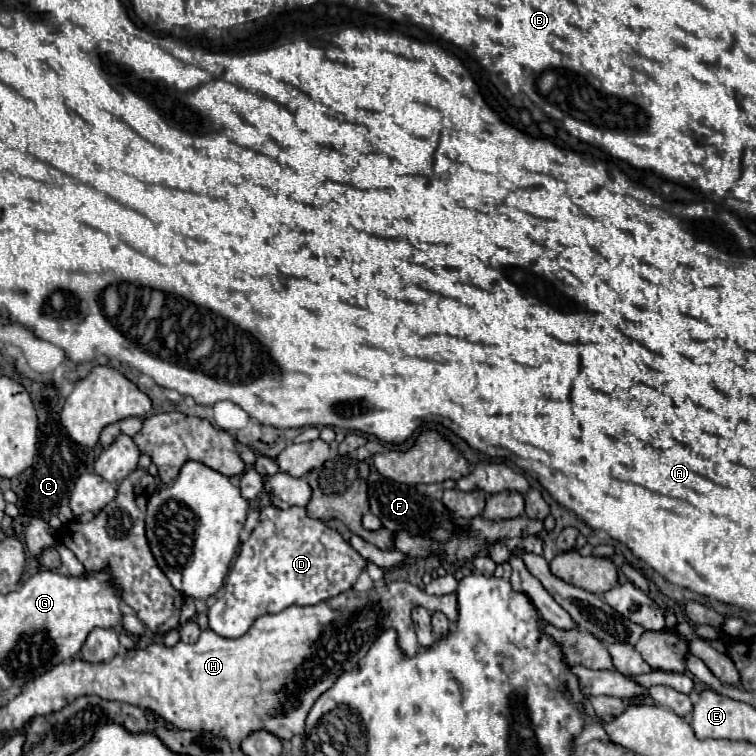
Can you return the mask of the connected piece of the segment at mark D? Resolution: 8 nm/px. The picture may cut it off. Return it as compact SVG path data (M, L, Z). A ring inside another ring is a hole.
M266 506L260 512L258 526L252 530L250 538L240 546L240 556L226 578L224 594L208 610L210 628L224 638L240 638L248 632L248 628L258 616L276 614L288 606L320 604L332 596L350 590L364 568L366 560L362 562L362 556L348 542L344 542L338 532L328 528L324 522L310 518L304 508L294 506L288 510L280 510L276 506Z

